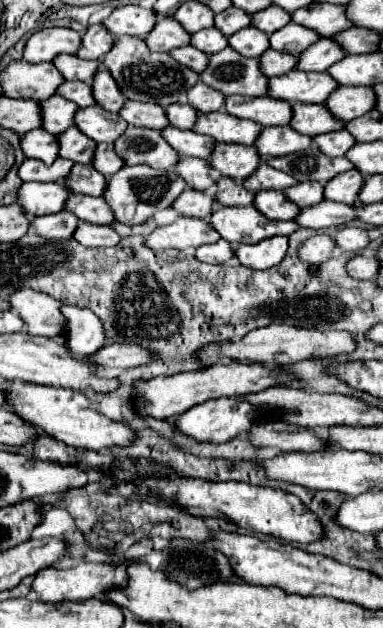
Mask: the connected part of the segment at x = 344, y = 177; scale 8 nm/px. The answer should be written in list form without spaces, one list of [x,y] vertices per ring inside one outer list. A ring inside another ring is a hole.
[[[355,169],[345,171],[325,185],[325,199],[339,203],[355,203],[363,187],[363,175]]]

